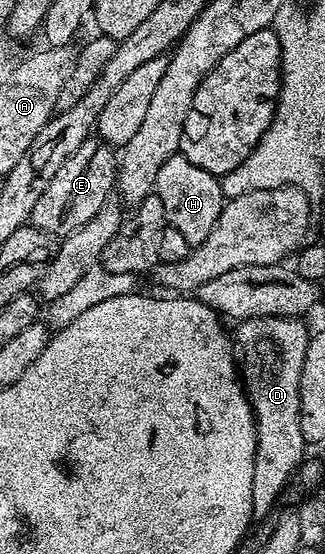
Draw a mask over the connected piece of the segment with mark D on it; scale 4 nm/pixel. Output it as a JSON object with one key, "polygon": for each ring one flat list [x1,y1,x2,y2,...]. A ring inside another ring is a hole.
{"polygon":[[255,316,252,320,244,320,238,325,239,328,233,332,233,340,241,353,241,379,247,394,247,400,251,403,251,409,255,415,255,429,257,430,257,454,255,455,255,473,253,474,253,513,256,517,263,516,279,500,283,487,292,483,296,470,305,459,305,445,301,434,301,366,305,363,305,346,309,339,309,331,303,325,304,321,299,318,288,318,286,316]]}

